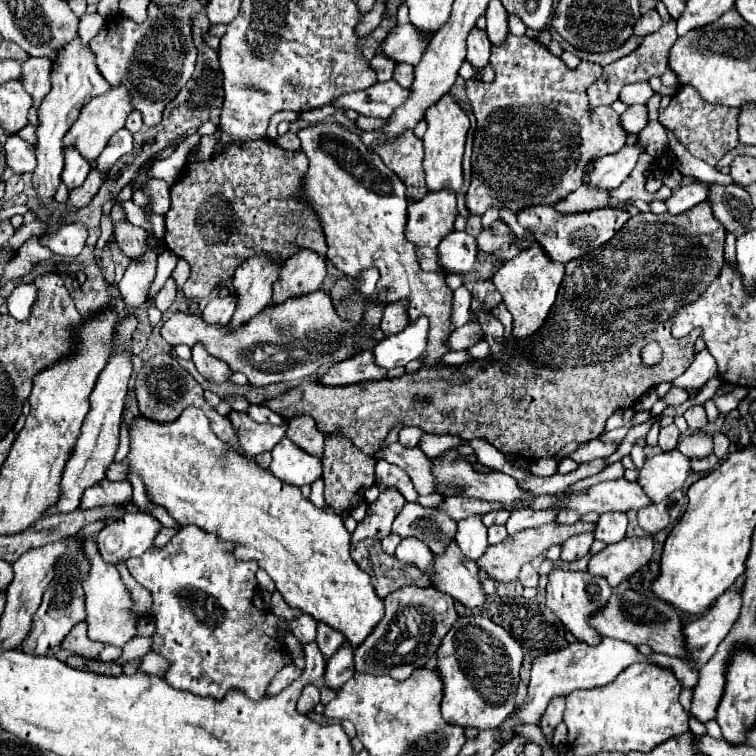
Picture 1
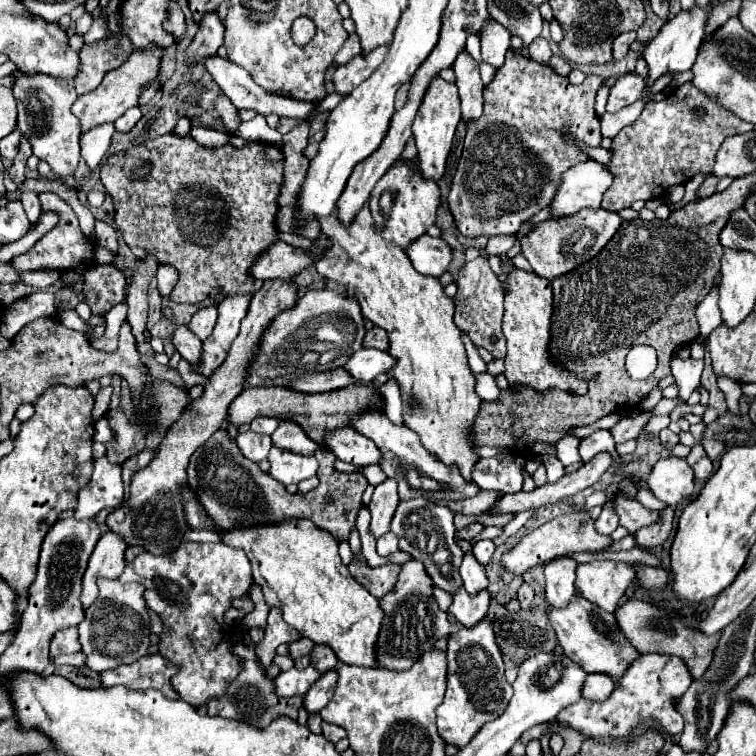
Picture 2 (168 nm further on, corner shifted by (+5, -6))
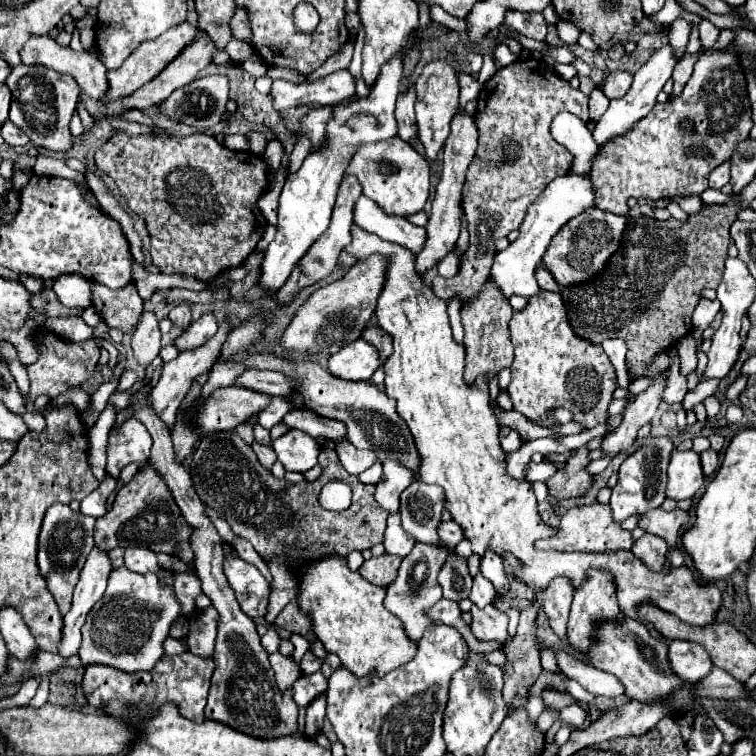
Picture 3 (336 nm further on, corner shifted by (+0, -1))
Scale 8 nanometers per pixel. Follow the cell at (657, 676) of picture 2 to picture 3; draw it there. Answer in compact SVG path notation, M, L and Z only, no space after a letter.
M672 641L668 645L668 663L672 673L688 683L696 683L712 669L706 649L690 641Z

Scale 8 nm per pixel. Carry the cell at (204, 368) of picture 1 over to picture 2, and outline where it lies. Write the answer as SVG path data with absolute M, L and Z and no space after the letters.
M177 326L173 332L173 346L177 348L177 352L191 364L197 366L199 358L201 358L201 340L187 328L187 326Z

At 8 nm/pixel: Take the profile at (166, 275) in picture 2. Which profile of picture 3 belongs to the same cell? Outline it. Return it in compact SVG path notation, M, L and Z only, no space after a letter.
M136 259L132 261L132 273L134 273L134 285L142 299L150 299L154 291L170 291L174 287L184 287L182 277L176 275L162 275L162 273L148 273Z

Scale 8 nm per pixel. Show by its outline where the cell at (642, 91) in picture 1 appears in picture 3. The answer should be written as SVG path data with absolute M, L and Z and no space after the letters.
M628 71L610 73L610 77L604 83L604 95L608 99L620 99L624 97L624 93L628 93L630 85L632 85L632 73Z

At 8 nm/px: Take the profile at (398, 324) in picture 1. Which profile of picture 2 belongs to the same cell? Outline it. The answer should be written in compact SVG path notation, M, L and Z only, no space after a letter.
M371 328L367 334L365 334L365 340L363 340L363 346L365 348L377 348L377 350L387 350L389 348L389 338L385 334L383 328Z

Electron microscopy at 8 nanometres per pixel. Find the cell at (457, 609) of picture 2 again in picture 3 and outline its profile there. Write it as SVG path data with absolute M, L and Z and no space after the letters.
M476 605L470 609L472 623L470 629L480 641L506 641L508 637L508 617L502 611L480 611Z

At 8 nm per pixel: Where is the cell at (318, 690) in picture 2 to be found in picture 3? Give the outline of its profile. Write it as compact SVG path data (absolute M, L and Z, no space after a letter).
M320 695L306 707L306 731L304 731L304 735L314 737L322 729L324 717L326 717L326 697Z

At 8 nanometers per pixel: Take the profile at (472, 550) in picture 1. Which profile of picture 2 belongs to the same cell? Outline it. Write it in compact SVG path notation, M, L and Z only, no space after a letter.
M465 554L459 572L463 578L463 586L465 586L467 594L471 594L471 596L475 596L479 590L485 590L489 584L489 580L485 576L485 568L475 560L473 554Z

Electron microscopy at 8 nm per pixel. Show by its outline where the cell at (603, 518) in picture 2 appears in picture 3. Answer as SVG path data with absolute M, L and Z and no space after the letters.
M656 437L654 441L648 441L642 449L632 453L618 469L618 483L612 489L610 497L610 507L612 507L612 517L614 521L624 521L632 515L644 513L648 509L660 507L662 501L666 499L664 487L666 487L666 467L670 461L672 453L672 441L670 437Z

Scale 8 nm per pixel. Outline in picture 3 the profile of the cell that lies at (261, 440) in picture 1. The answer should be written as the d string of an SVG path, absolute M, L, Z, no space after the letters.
M254 441L252 443L252 449L254 449L254 453L256 453L256 457L260 459L260 463L264 465L264 467L272 467L272 463L276 461L276 453L274 453L274 449L270 447L270 445L264 445L264 443L258 443L258 441Z

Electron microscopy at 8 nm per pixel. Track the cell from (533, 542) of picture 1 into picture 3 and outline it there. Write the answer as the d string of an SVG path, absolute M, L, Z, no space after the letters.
M584 505L584 507L572 507L566 511L560 519L560 527L556 535L548 539L536 541L536 549L558 549L558 551L616 551L616 549L632 549L632 535L630 531L624 531L620 523L612 521L612 513L608 505Z

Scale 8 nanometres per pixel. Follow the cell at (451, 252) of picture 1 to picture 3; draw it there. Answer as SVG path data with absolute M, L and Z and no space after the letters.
M364 195L356 201L354 223L370 233L376 233L384 241L410 249L414 255L418 255L426 243L424 227L416 227L402 217L388 217L386 213L382 213L380 207L376 207L376 203L366 199Z

